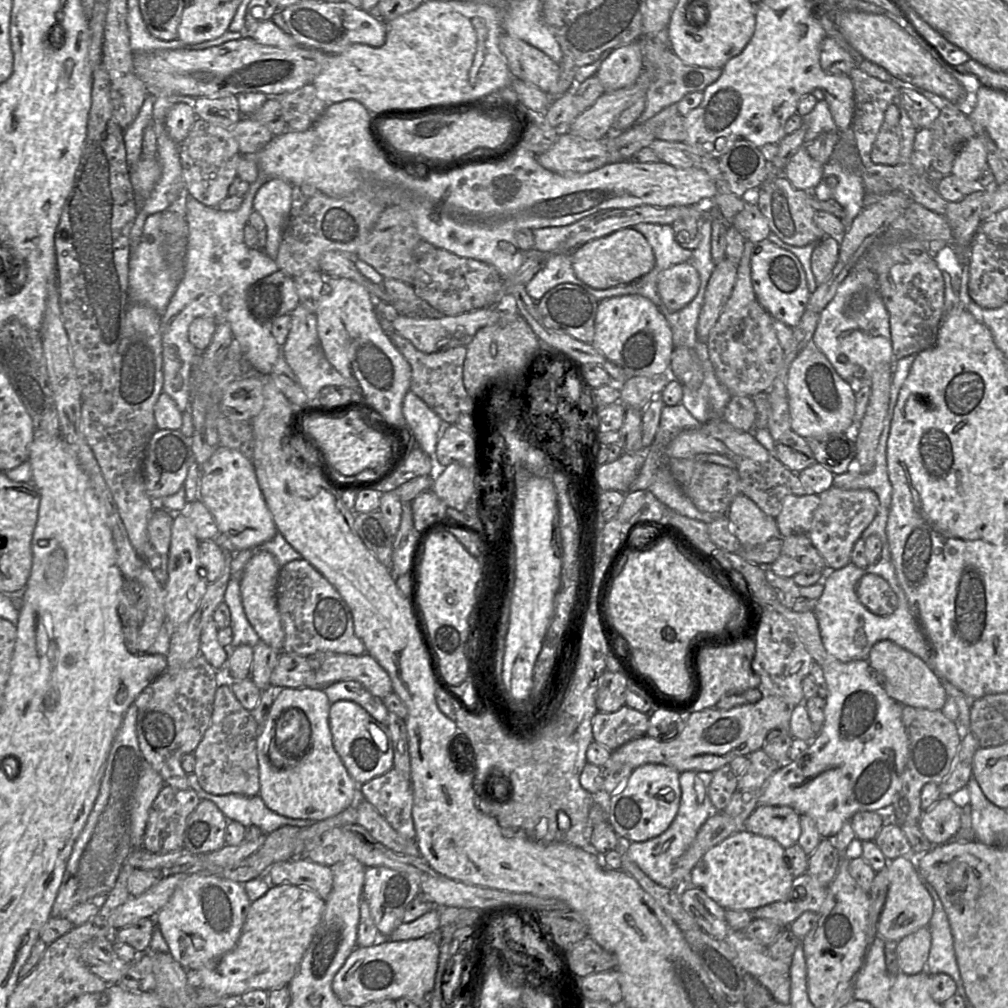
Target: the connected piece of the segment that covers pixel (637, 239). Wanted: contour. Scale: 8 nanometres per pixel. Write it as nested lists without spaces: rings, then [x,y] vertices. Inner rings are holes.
[[[625,228],[591,240],[571,252],[575,275],[594,289],[607,289],[640,279],[655,265],[653,249],[646,238],[633,228]]]

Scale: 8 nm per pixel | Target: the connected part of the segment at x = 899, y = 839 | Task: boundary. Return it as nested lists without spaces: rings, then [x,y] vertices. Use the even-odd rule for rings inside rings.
[[[887,820],[874,841],[888,861],[898,857],[914,859],[910,843],[896,821]]]

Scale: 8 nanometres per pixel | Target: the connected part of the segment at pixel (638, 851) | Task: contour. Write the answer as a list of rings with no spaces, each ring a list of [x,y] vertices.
[[[684,771],[680,773],[680,806],[669,827],[662,834],[647,841],[626,843],[627,856],[650,879],[663,887],[676,889],[676,880],[673,879],[675,863],[686,852],[704,822],[716,812],[708,794],[712,776],[712,772],[705,771]]]

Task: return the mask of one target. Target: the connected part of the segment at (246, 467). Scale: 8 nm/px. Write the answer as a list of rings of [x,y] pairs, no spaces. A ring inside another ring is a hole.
[[[218,446],[209,460],[201,467],[198,498],[213,516],[220,536],[215,539],[226,553],[236,553],[270,541],[278,532],[257,482],[252,462],[239,451]]]

